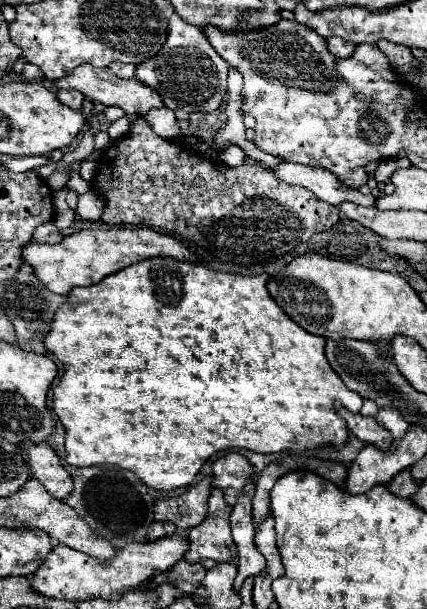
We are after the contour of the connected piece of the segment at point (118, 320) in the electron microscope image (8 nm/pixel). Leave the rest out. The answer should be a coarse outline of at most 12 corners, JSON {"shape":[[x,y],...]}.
{"shape":[[170,257],[44,339],[74,467],[152,489],[348,439],[262,275]]}

